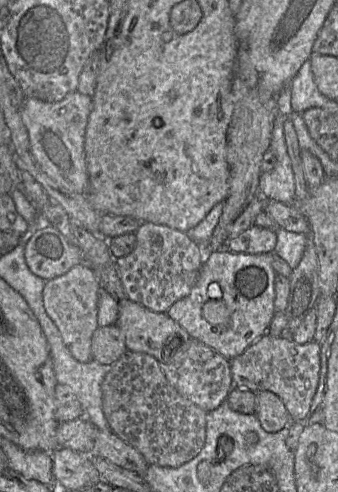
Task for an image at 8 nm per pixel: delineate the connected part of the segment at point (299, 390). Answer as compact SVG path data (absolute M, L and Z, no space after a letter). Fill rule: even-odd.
M266 333L231 360L231 373L234 387L252 392L272 392L281 399L292 421L303 421L319 383L320 344L314 341L298 344L290 337L275 337Z

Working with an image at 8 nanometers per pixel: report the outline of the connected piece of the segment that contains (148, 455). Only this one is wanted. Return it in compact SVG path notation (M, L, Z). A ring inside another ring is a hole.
M125 351L107 368L101 390L102 409L109 429L136 449L149 465L177 468L195 458L202 450L207 412L170 385L154 357Z

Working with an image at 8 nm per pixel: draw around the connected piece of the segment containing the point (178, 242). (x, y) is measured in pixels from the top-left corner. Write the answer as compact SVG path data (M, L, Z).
M151 222L140 223L135 236L136 245L133 251L115 259L125 296L156 313L166 313L173 303L187 296L193 288L205 257L203 246L190 239L186 232Z

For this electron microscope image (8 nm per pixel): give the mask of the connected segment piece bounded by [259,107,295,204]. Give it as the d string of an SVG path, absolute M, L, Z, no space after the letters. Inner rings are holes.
M276 107L276 116L274 119L271 142L269 146L269 150L275 156L276 164L271 171L261 172L259 176L259 194L268 200L275 200L283 204L293 204L295 183L283 130L283 124L286 117L289 116L283 116L280 113L277 113Z

